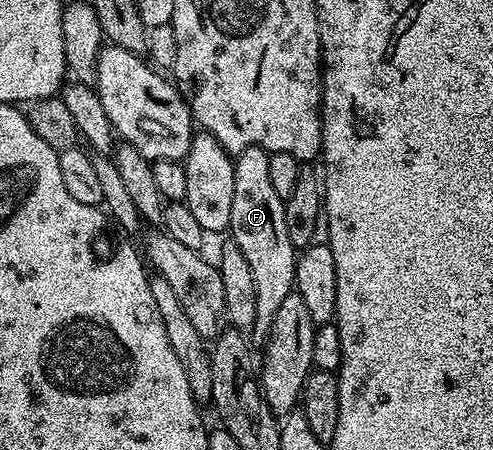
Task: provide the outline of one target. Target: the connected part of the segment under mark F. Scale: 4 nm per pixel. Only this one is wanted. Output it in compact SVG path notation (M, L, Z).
M252 146L236 155L233 163L235 197L231 203L228 233L232 242L239 244L239 252L243 252L247 264L251 264L251 276L255 280L255 324L251 331L254 343L264 343L268 339L283 299L295 290L293 277L297 254L291 244L291 236L287 236L284 201L271 185L267 169L269 155L263 147Z

